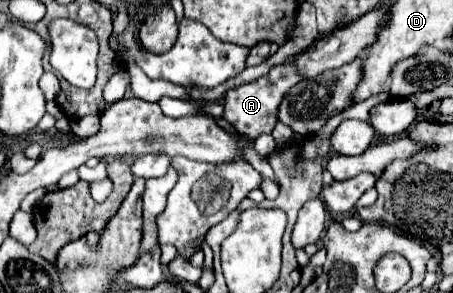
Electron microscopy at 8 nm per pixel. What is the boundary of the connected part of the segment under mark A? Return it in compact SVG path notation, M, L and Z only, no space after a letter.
M284 63L284 65L272 67L268 75L248 83L248 85L240 85L240 87L236 87L236 89L226 93L224 119L228 119L238 129L238 133L246 135L252 141L256 141L264 133L272 133L272 129L274 129L276 121L278 121L276 119L276 107L280 105L280 99L300 79L302 77L296 75L296 67L292 67L292 63Z

